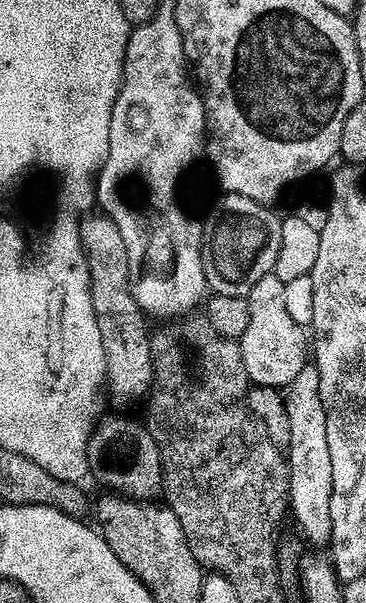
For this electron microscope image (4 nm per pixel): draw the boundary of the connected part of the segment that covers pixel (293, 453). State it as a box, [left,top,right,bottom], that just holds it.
[284,364,332,547]

